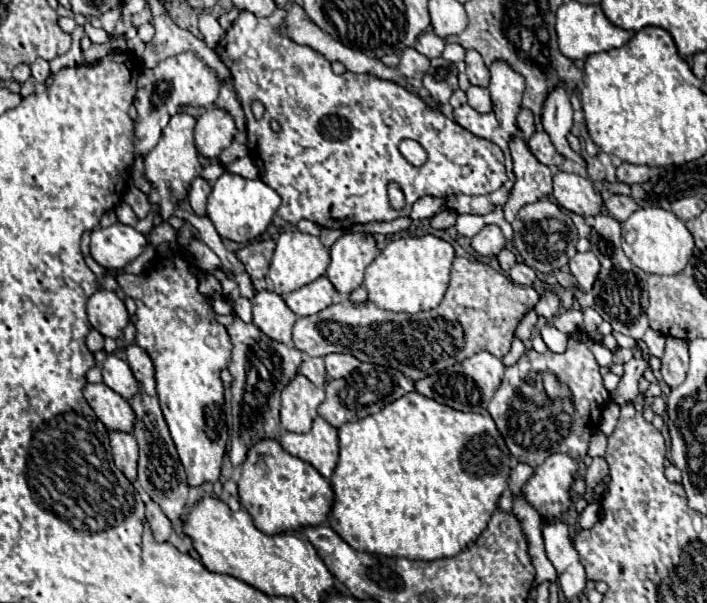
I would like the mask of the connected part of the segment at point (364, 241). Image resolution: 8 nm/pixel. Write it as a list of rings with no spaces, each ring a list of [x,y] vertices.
[[[346,233],[330,247],[332,261],[326,275],[340,293],[348,295],[362,285],[364,271],[378,253],[380,251],[370,233]]]

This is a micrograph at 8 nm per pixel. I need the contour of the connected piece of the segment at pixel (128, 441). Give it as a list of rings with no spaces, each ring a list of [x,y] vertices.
[[[108,431],[110,435],[110,447],[114,463],[124,475],[132,481],[136,479],[136,467],[138,467],[138,445],[130,433],[124,431]]]

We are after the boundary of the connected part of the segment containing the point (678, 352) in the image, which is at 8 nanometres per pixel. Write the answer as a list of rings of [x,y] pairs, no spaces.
[[[668,337],[662,355],[662,379],[666,385],[676,387],[684,381],[688,371],[688,343],[684,339]]]

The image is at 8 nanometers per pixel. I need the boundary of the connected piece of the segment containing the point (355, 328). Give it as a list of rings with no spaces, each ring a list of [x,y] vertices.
[[[456,257],[450,271],[448,291],[438,307],[410,315],[378,309],[370,301],[360,305],[344,299],[316,315],[298,319],[292,341],[296,349],[312,357],[350,353],[358,357],[358,361],[400,369],[408,379],[418,381],[480,351],[488,351],[502,359],[510,351],[518,321],[526,311],[534,309],[538,299],[540,293],[536,289],[512,283],[490,265]]]

